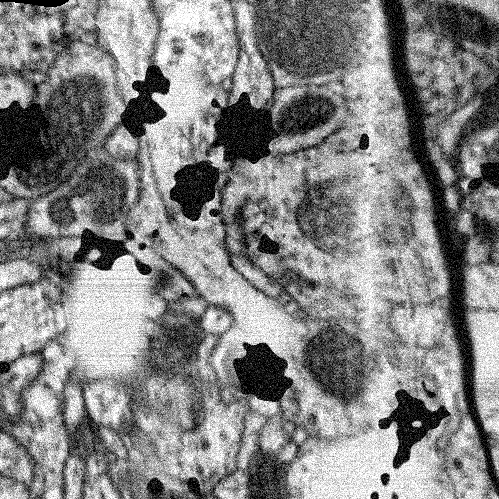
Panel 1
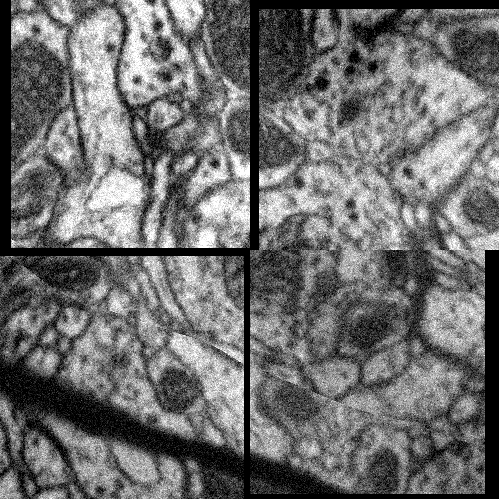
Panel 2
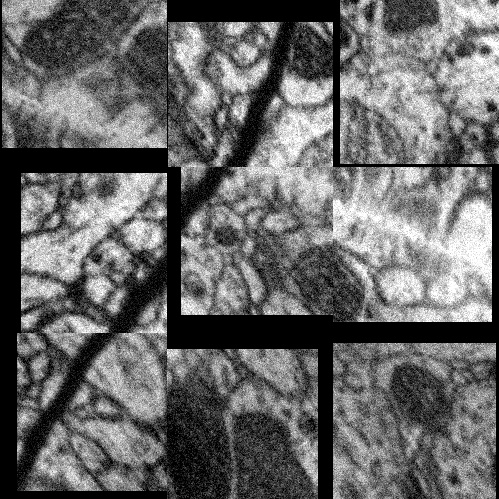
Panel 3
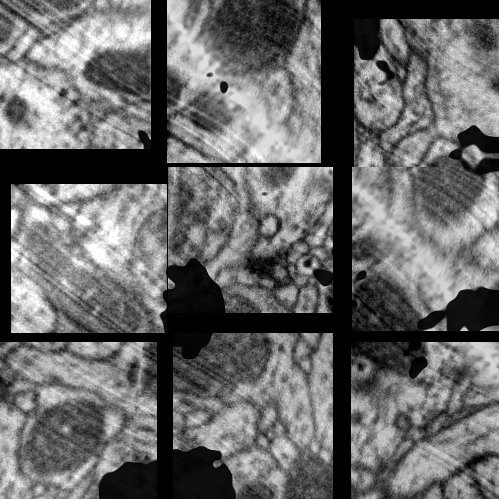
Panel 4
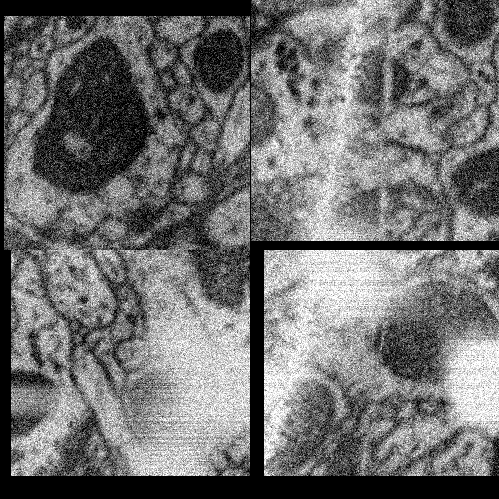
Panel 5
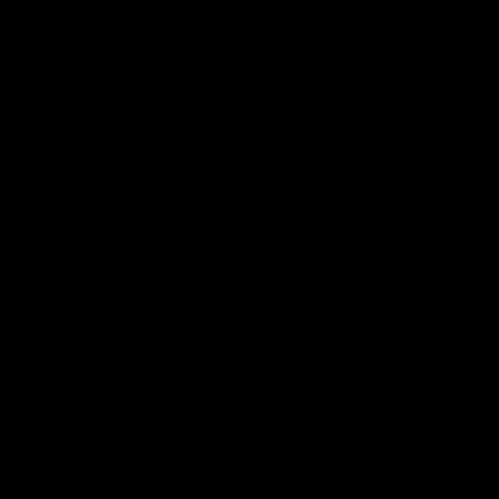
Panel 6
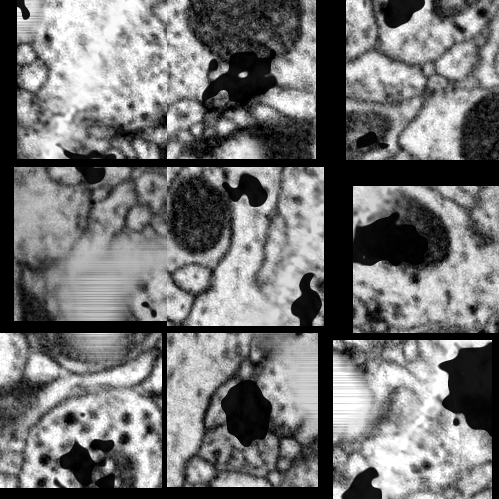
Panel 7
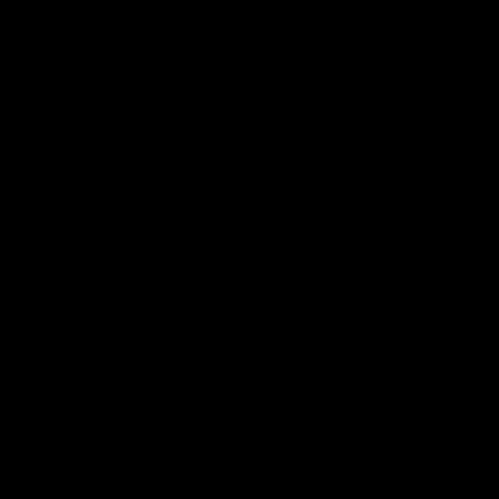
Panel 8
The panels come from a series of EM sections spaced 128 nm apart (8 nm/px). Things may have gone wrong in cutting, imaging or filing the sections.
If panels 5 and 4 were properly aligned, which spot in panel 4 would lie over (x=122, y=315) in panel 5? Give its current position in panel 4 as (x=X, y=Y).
(x=408, y=110)

